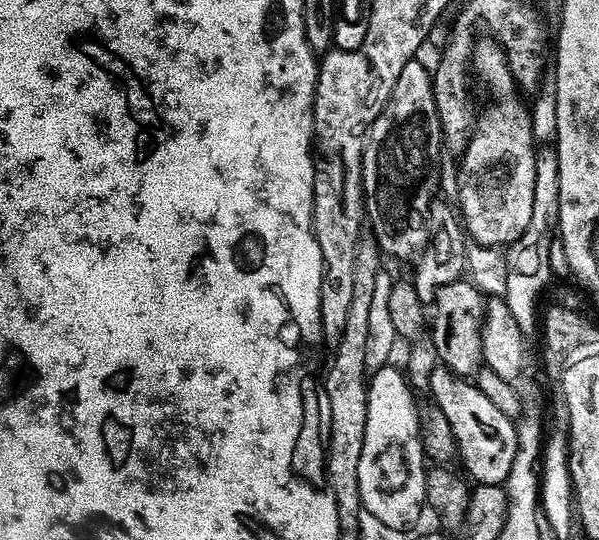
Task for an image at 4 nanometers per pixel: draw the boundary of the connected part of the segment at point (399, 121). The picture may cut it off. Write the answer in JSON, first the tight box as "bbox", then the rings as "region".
{"bbox":[363,58,444,261],"region":[[[416,58],[401,66],[401,75],[397,77],[393,94],[383,107],[382,114],[371,124],[367,146],[363,150],[363,198],[370,231],[379,245],[380,253],[392,252],[399,260],[411,261],[427,247],[429,217],[436,203],[435,191],[439,188],[439,152],[444,151],[443,131],[431,89],[432,73],[421,60]]]}

